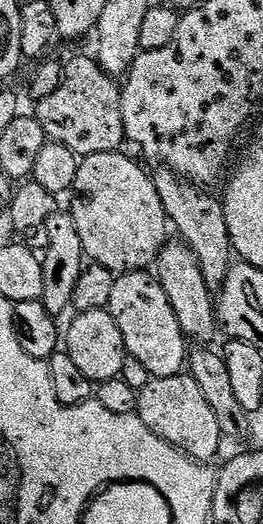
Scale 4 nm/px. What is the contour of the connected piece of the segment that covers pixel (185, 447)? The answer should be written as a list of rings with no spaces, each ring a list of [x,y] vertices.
[[[183,373],[172,377],[151,378],[148,385],[138,393],[137,417],[152,429],[156,437],[183,451],[191,459],[199,463],[209,464],[210,459],[218,455],[224,436],[220,429],[220,421],[216,421],[216,413],[212,413],[212,405],[204,398],[200,385],[189,375]]]

